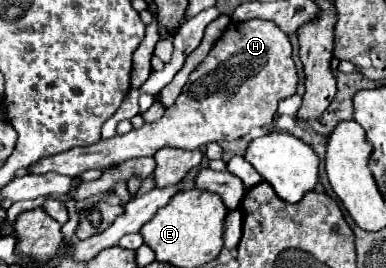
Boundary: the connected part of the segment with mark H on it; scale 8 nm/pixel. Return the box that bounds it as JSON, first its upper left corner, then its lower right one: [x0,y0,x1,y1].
[29,20,297,176]

